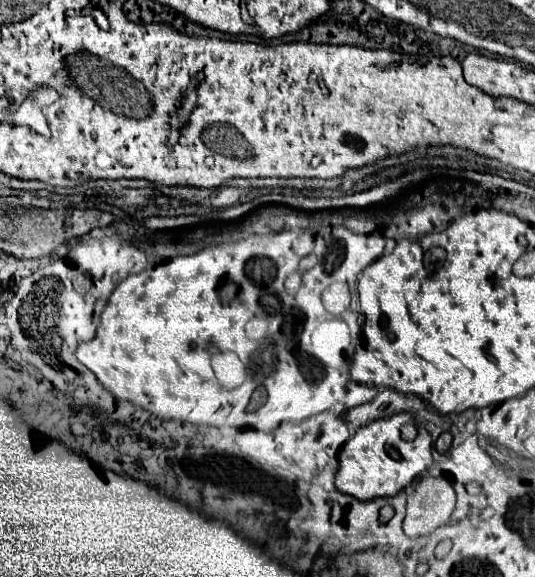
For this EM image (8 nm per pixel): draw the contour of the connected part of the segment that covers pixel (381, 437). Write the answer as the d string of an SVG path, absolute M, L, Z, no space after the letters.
M395 414L391 418L375 420L357 428L357 432L343 444L339 452L339 470L335 474L337 490L361 502L381 496L395 496L407 484L411 484L415 476L425 472L433 464L431 458L433 440L427 434L427 430L419 424L415 424L417 436L413 440L403 440L401 426L405 424L415 424L415 422L409 414Z

